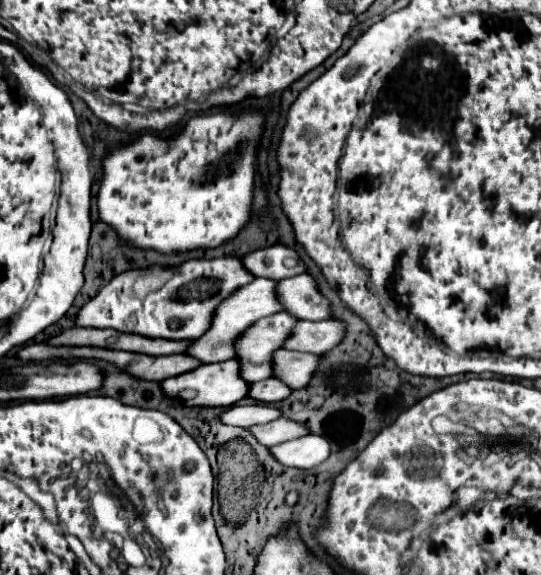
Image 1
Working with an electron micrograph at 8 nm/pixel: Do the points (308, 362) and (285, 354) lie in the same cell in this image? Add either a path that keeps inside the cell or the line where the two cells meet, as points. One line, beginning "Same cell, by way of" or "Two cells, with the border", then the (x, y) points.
Same cell, by way of (298, 365)

